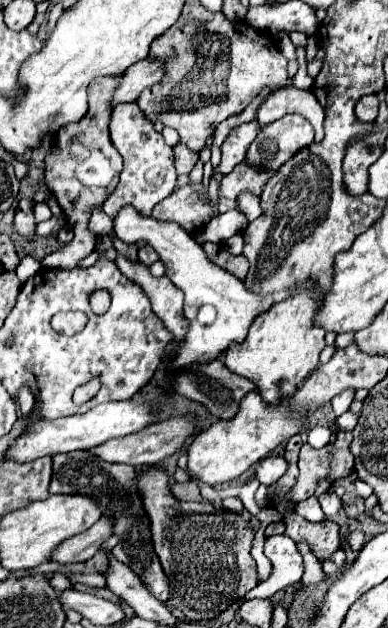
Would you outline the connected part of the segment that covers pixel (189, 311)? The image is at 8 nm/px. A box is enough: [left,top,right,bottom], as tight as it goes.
[114,206,286,370]

